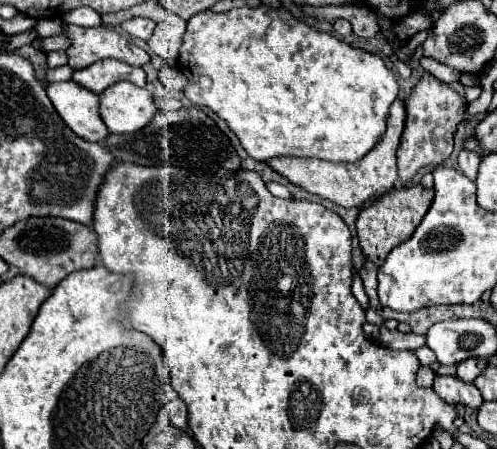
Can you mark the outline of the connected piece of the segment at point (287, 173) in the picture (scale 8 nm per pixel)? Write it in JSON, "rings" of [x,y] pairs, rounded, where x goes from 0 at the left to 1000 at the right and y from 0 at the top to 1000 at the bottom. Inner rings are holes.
{"rings":[[[797,223],[785,236],[781,281],[777,281],[773,303],[765,307],[765,321],[757,321],[757,330],[740,339],[740,347],[732,347],[732,356],[716,365],[676,365],[676,361],[656,361],[656,356],[636,356],[636,352],[555,352],[555,356],[535,356],[535,365],[559,388],[567,388],[571,396],[579,396],[579,405],[612,419],[624,432],[668,445],[692,463],[724,463],[740,445],[753,445],[757,437],[781,428],[801,396],[793,339],[805,325],[805,303],[809,303],[813,267],[817,267],[813,254],[817,254],[813,227]]]}

